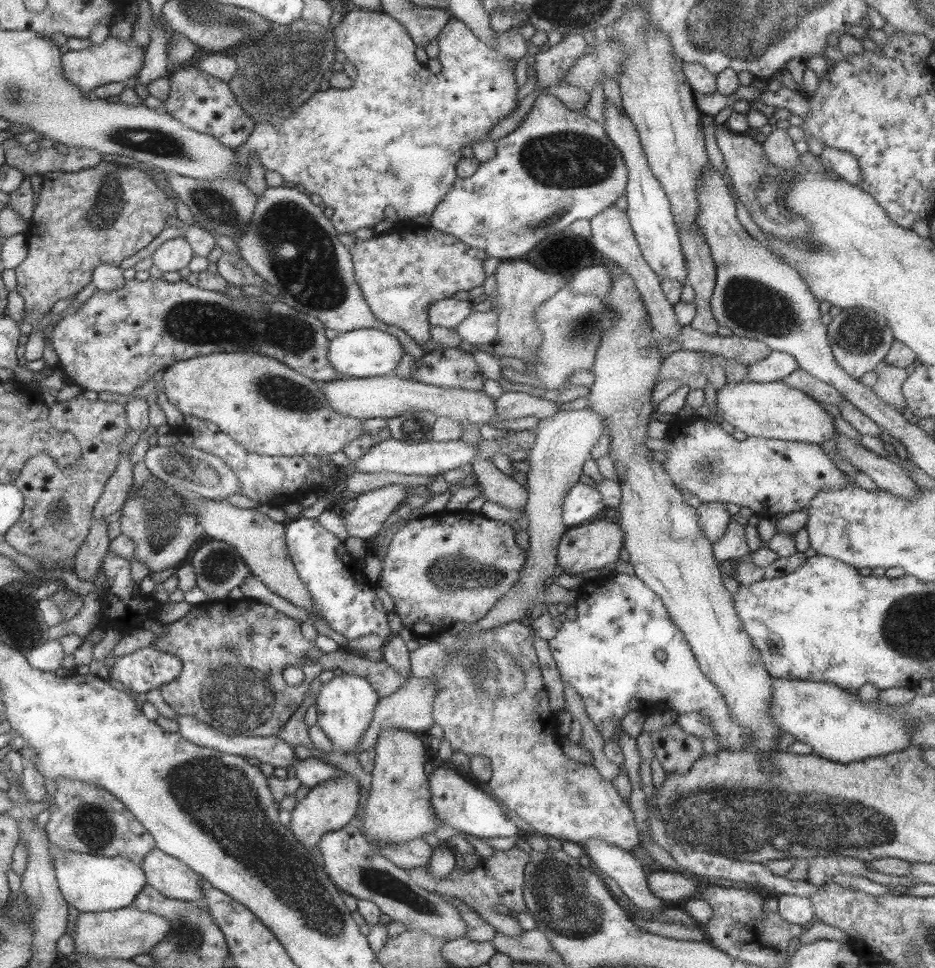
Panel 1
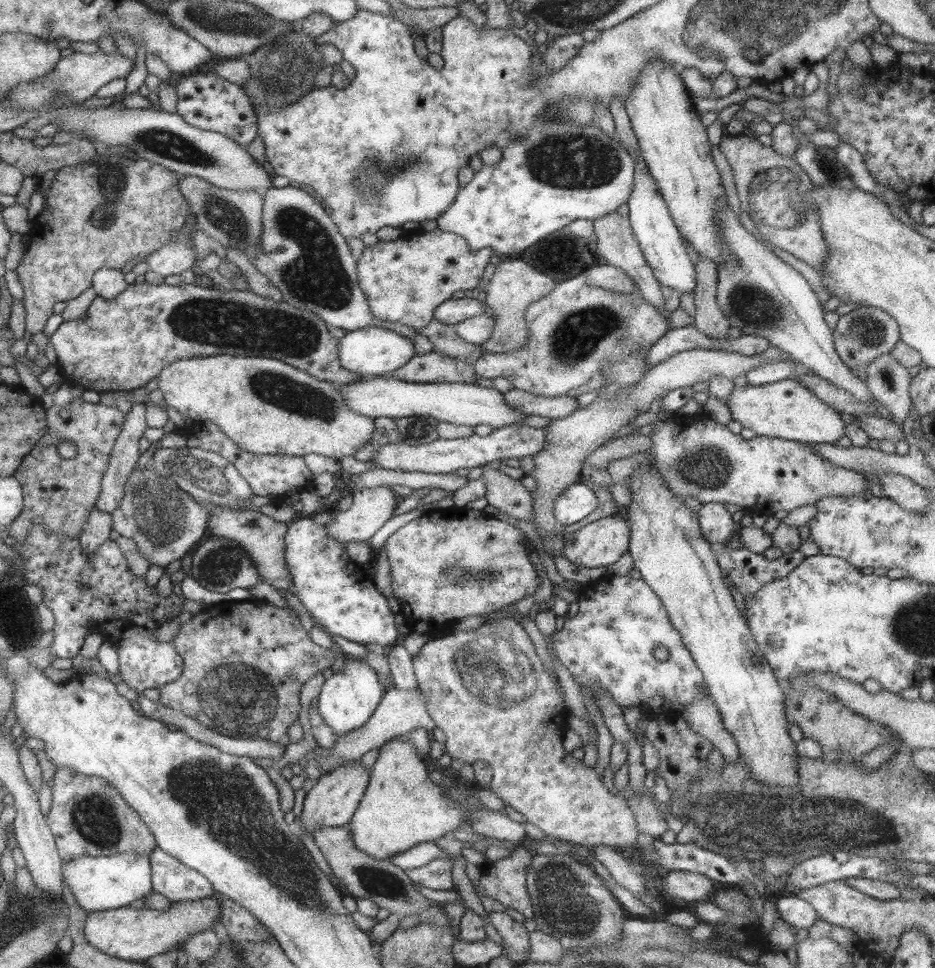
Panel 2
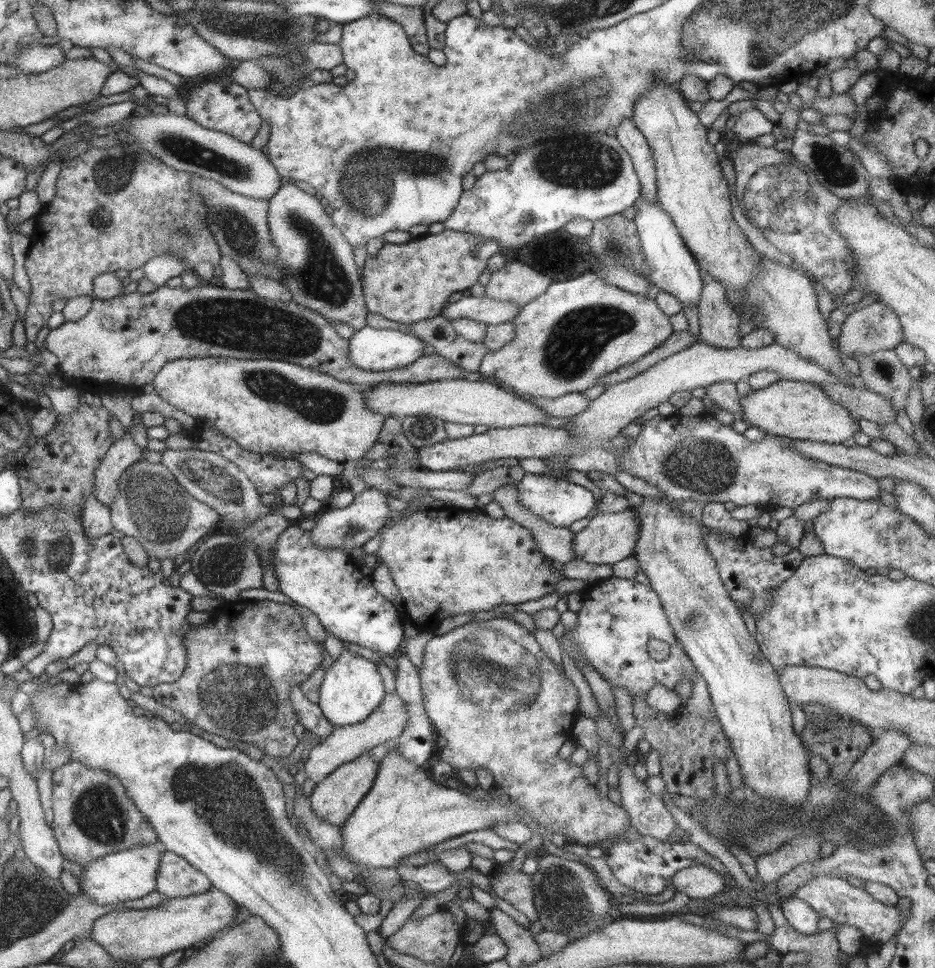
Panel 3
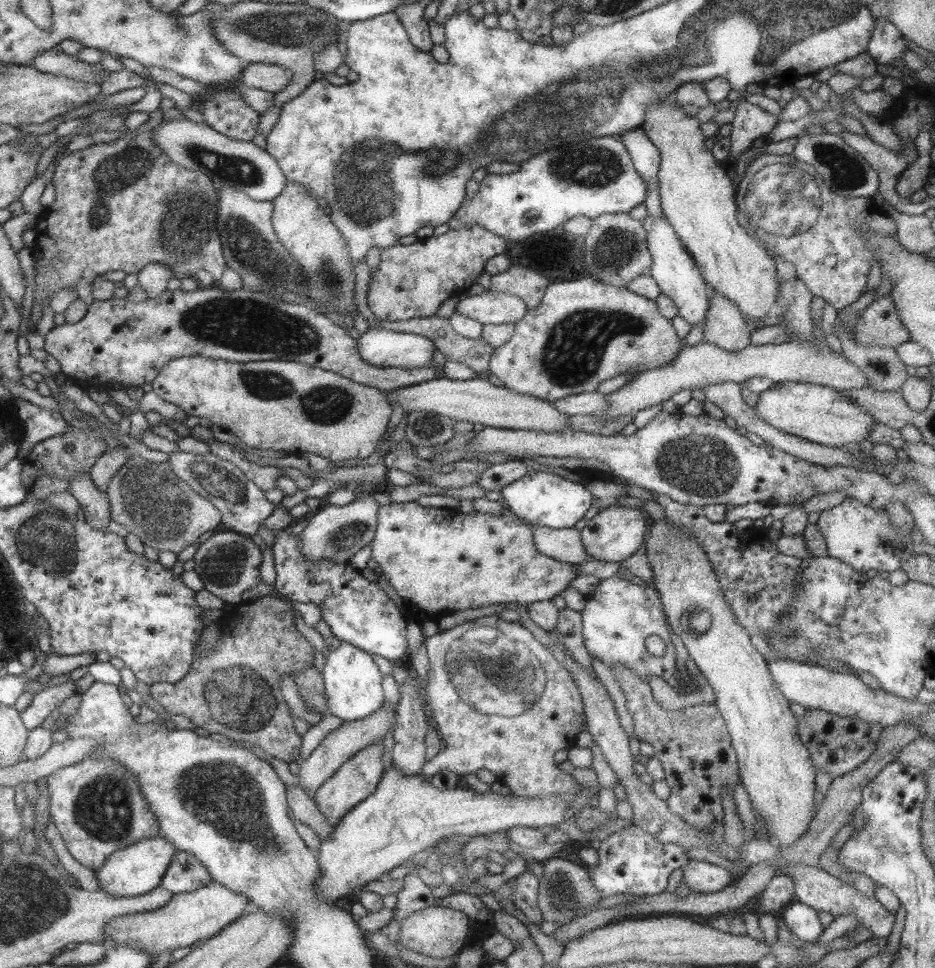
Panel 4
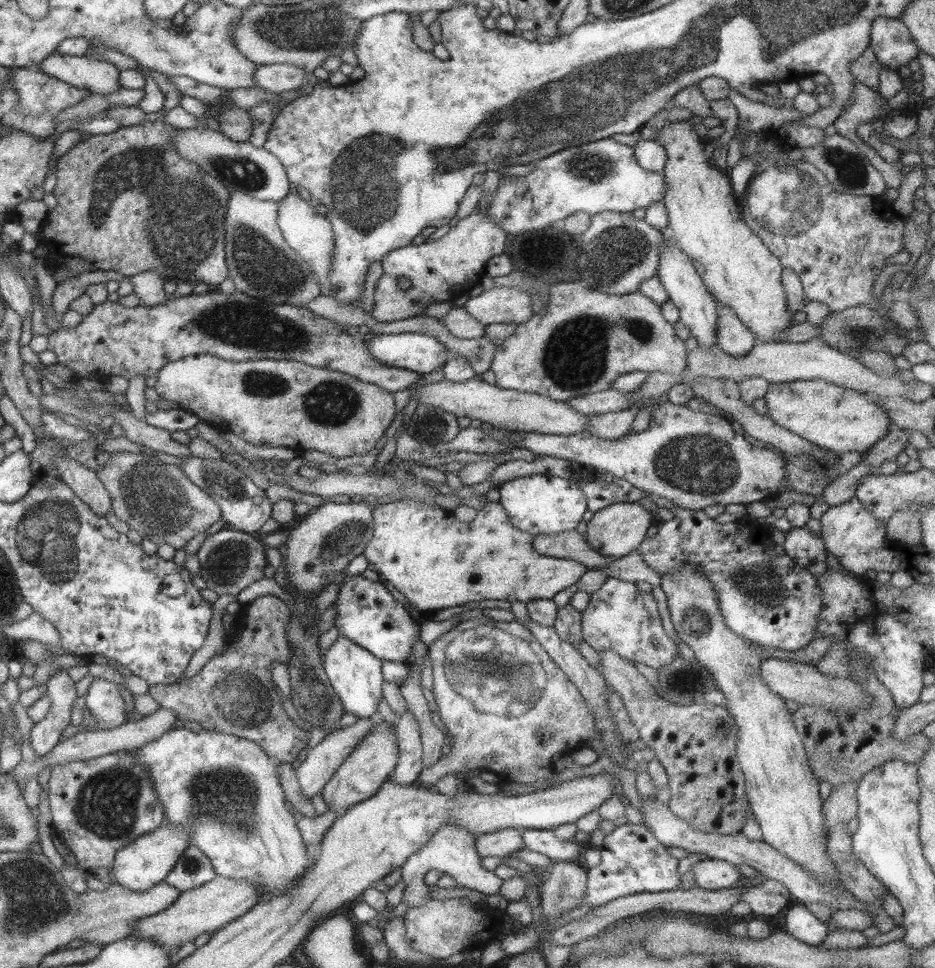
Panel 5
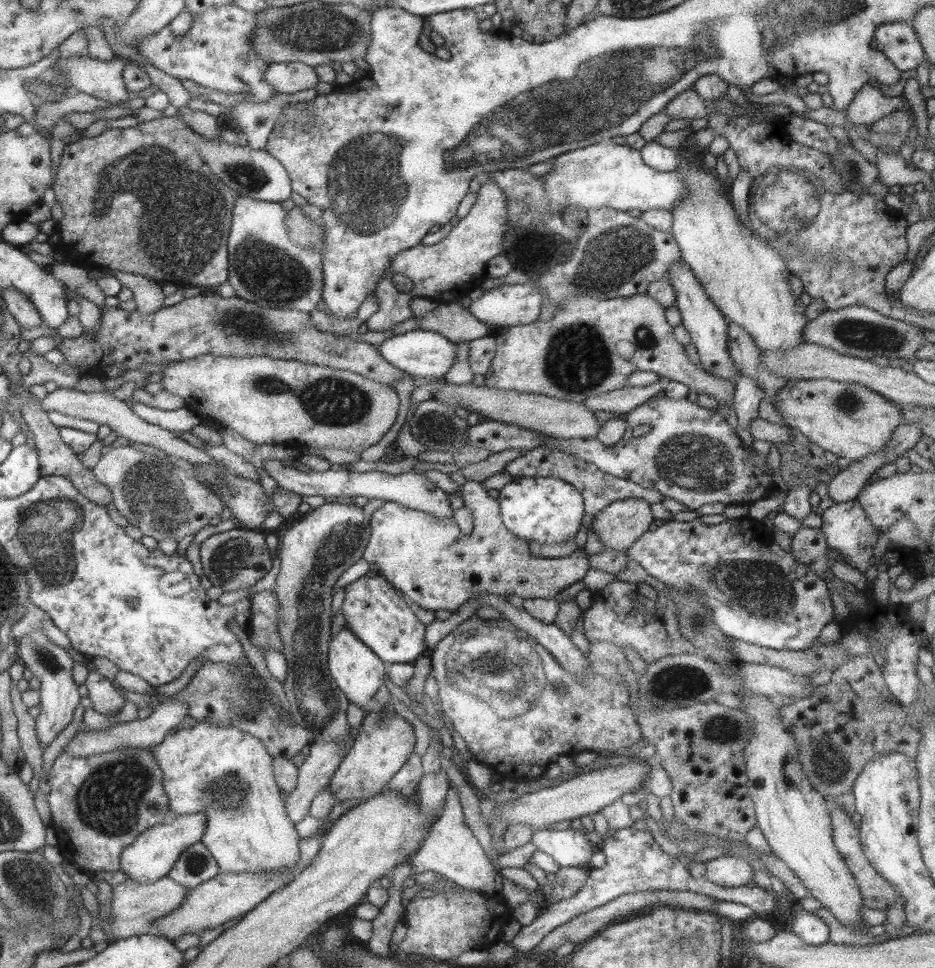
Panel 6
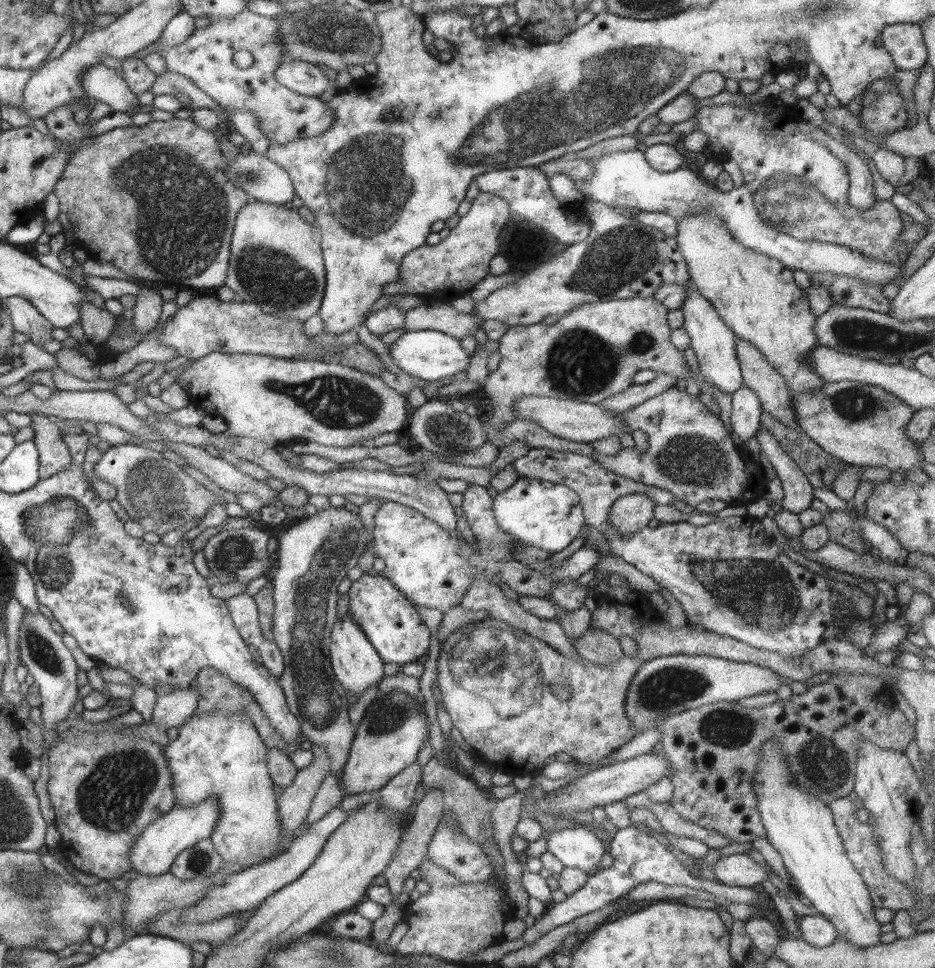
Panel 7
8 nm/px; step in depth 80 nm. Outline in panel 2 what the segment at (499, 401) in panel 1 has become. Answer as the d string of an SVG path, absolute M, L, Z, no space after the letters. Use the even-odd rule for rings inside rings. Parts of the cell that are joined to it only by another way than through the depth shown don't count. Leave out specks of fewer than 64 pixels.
M513 387L502 394L505 404L526 414L543 418L561 418L579 408L576 398L567 395L539 396Z

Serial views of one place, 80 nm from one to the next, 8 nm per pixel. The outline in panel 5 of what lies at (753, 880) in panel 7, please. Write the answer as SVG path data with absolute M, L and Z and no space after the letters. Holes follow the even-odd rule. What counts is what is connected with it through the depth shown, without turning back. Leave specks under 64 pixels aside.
M703 859L690 867L694 886L705 890L717 890L737 887L743 877L733 864L719 859Z

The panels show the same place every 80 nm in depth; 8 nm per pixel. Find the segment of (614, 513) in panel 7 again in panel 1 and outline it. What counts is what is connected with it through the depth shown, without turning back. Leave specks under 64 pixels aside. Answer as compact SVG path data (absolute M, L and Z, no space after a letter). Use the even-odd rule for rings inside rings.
M597 517L587 526L582 523L565 531L558 544L556 564L563 569L563 573L575 577L589 571L597 571L607 564L614 564L618 560L621 548L623 548L623 531L619 529L617 521Z

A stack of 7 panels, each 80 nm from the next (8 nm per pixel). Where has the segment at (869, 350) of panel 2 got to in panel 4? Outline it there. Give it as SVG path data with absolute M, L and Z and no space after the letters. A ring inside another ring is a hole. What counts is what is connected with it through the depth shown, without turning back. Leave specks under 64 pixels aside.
M879 297L856 318L855 343L861 346L889 346L896 349L899 344L909 341L909 333L898 319L894 304L886 297Z

